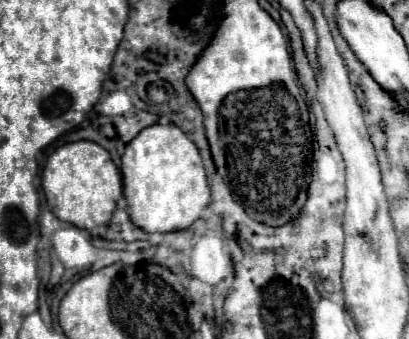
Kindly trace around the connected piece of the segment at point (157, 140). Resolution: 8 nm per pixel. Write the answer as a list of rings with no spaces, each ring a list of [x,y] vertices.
[[[176,124],[144,128],[121,158],[123,194],[134,224],[144,232],[174,232],[194,224],[211,201],[202,158],[196,144]]]

